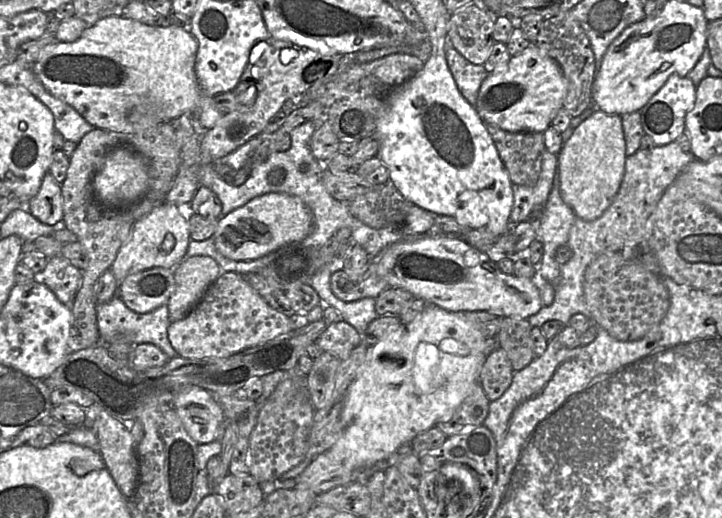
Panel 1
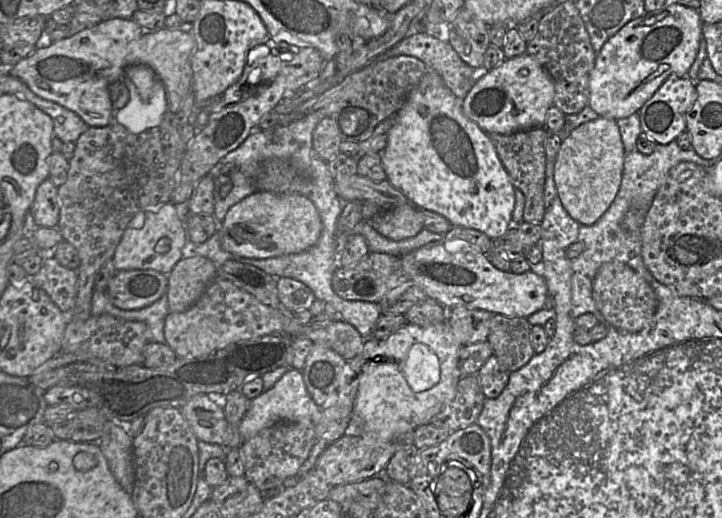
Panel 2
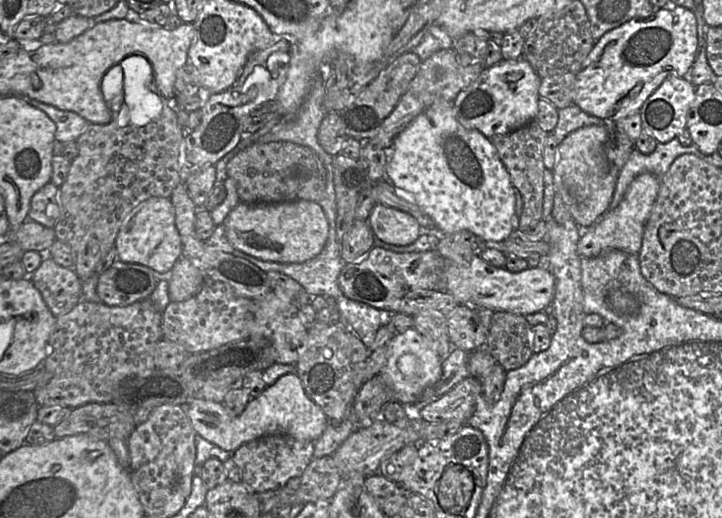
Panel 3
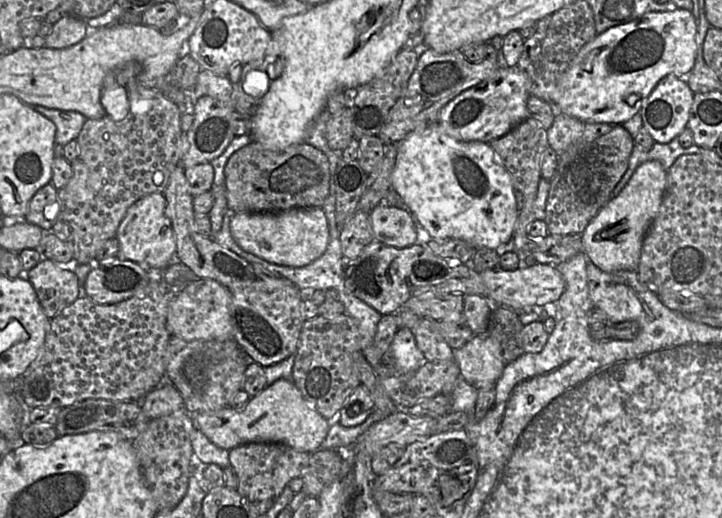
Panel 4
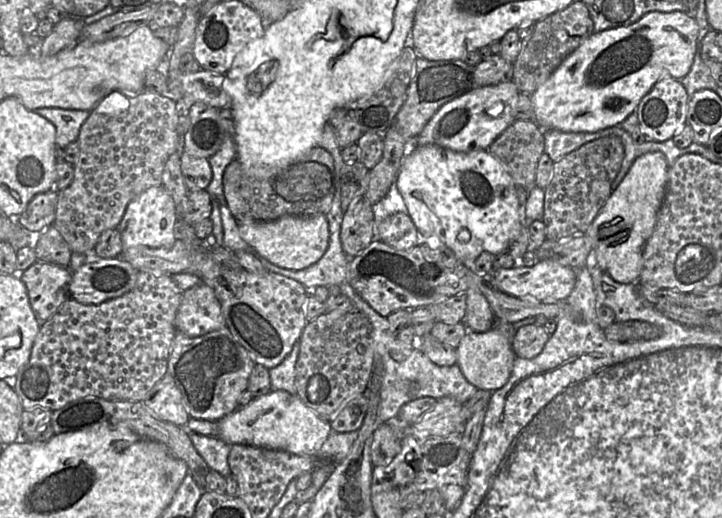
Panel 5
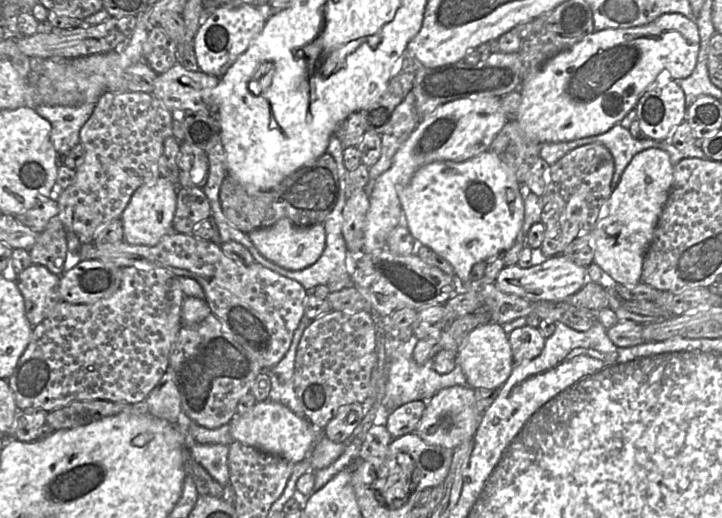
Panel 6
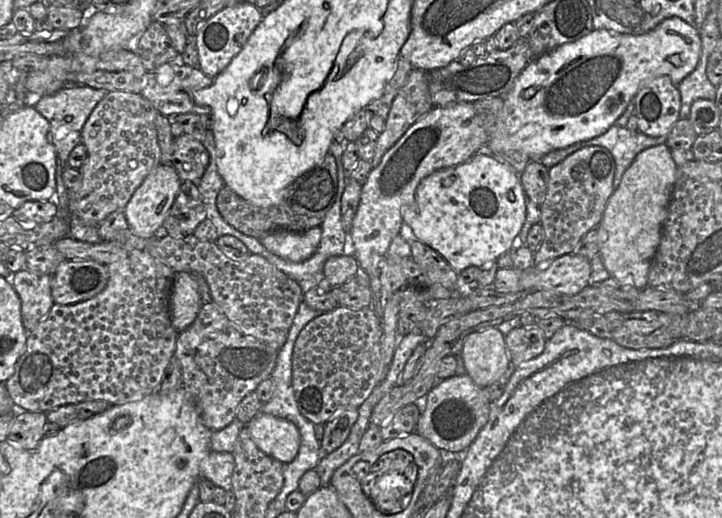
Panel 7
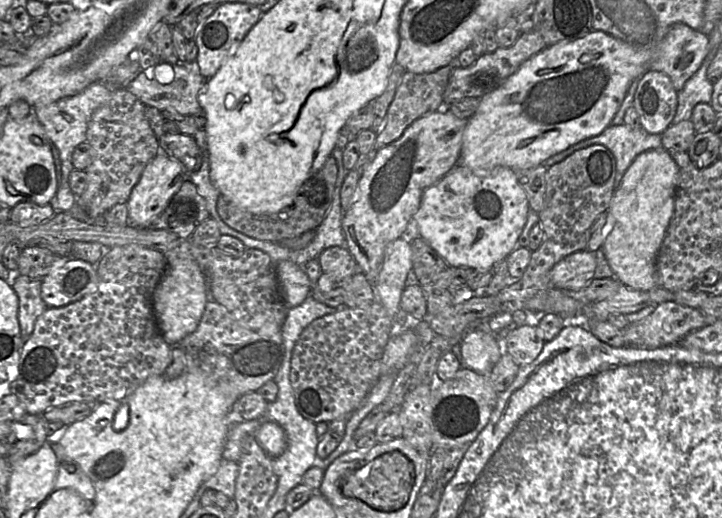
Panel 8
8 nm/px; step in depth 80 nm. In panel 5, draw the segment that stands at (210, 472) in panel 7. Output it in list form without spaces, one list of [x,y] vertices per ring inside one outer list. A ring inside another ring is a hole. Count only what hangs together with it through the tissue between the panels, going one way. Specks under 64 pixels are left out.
[[[189,432],[190,440],[199,455],[204,459],[210,469],[227,477],[231,474],[228,456],[231,445],[218,437],[210,437]]]

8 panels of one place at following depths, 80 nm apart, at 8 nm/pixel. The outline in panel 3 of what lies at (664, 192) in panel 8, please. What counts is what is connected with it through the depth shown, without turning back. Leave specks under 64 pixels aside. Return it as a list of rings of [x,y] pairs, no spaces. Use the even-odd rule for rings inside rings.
[[[651,173],[638,175],[626,190],[620,203],[608,209],[586,232],[580,236],[577,252],[581,257],[595,257],[604,251],[616,249],[638,255],[642,246],[645,223],[657,199],[660,179]]]

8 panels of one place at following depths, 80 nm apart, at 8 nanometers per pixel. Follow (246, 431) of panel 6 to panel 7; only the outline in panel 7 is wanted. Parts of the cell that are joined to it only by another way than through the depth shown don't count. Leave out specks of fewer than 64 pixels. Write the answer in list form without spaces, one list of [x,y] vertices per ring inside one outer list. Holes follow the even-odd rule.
[[[258,412],[245,424],[252,440],[264,453],[283,463],[296,458],[301,438],[293,422]]]

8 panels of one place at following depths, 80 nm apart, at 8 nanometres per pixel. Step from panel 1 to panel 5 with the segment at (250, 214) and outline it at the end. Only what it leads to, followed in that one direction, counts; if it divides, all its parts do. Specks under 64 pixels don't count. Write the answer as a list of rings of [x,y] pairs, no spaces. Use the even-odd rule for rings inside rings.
[[[284,215],[271,221],[250,221],[239,224],[241,238],[271,263],[290,270],[302,270],[324,255],[329,244],[329,225],[326,215],[311,217]]]

